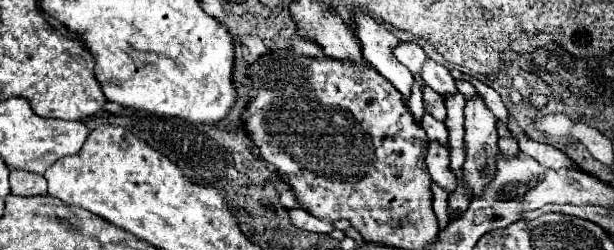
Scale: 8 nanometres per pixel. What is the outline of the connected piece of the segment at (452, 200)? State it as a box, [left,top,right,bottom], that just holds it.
[448,180,470,218]

